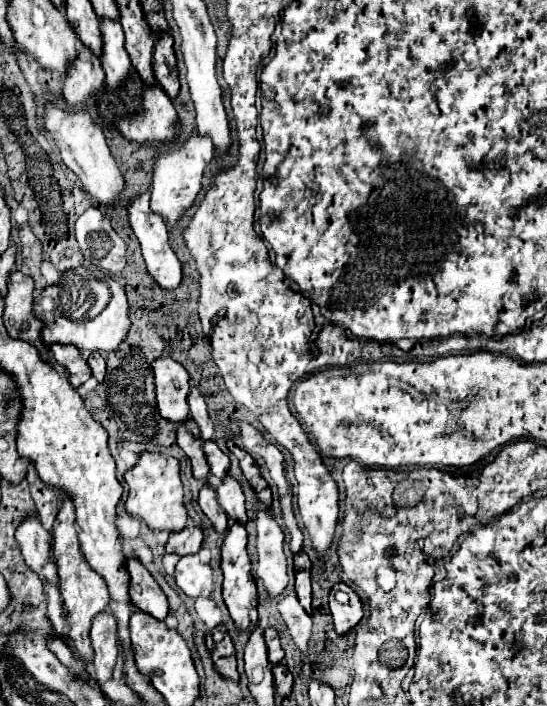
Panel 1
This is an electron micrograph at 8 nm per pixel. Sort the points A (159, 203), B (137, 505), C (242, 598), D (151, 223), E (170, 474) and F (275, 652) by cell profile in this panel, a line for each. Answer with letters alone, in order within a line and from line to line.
A
B E
C
D
F

